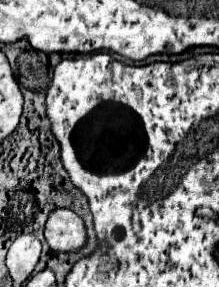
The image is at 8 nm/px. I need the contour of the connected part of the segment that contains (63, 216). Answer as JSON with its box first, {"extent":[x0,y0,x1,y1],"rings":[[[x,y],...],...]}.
{"extent":[44,209,86,251],"rings":[[[58,209],[50,215],[44,237],[52,251],[80,251],[86,243],[86,227],[80,215],[76,215],[70,209]]]}

